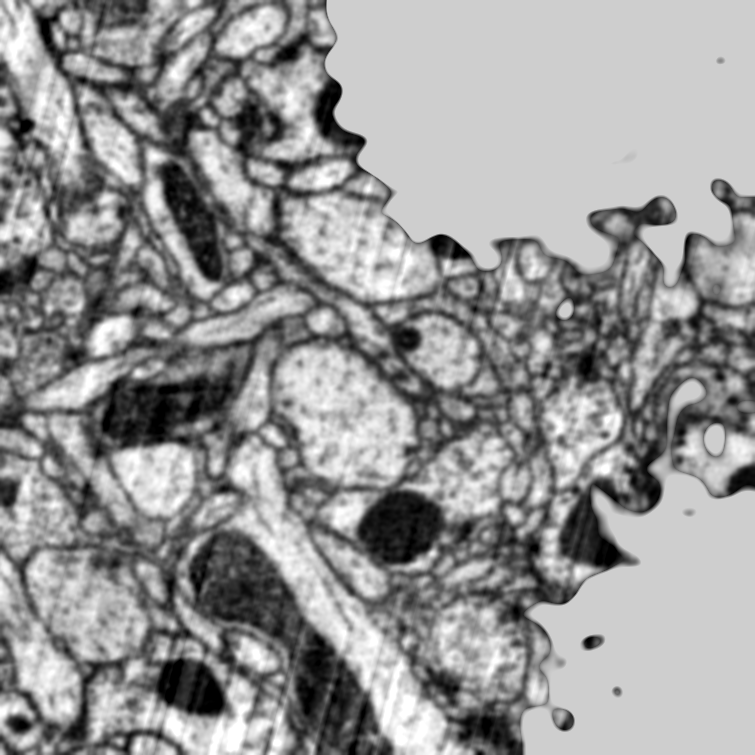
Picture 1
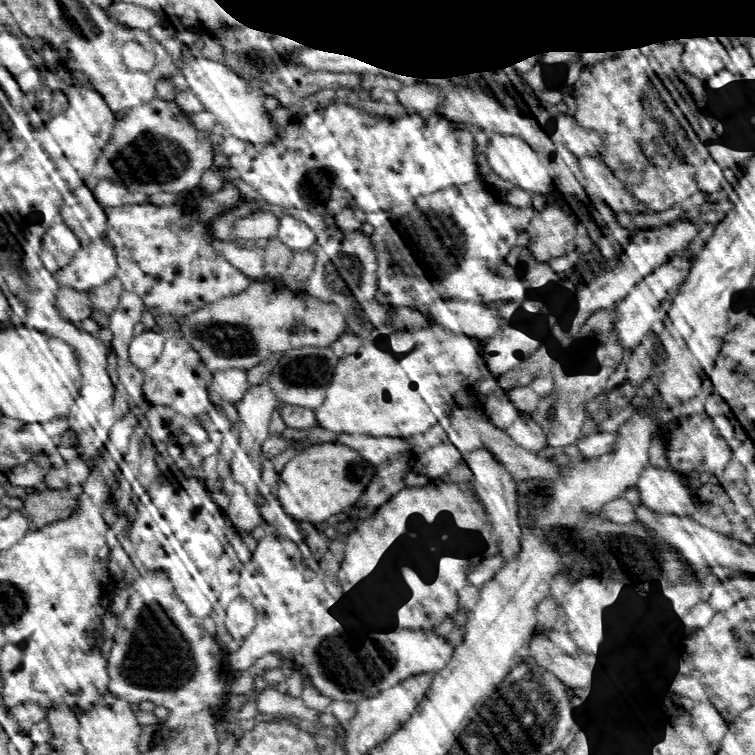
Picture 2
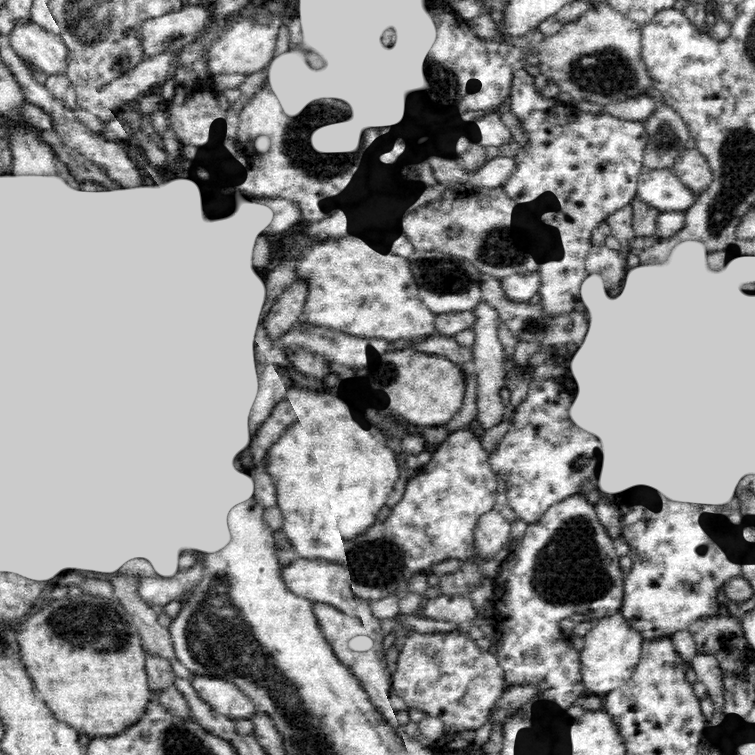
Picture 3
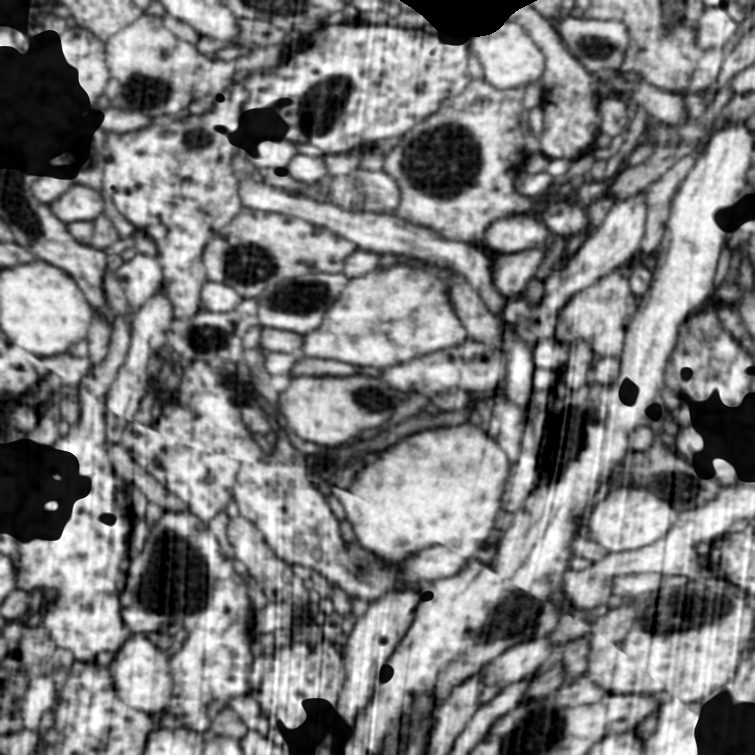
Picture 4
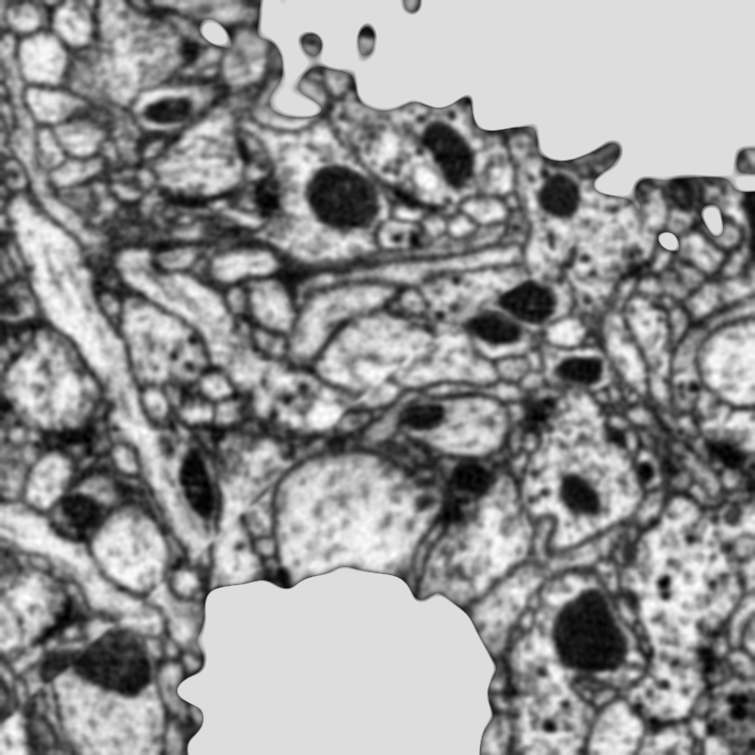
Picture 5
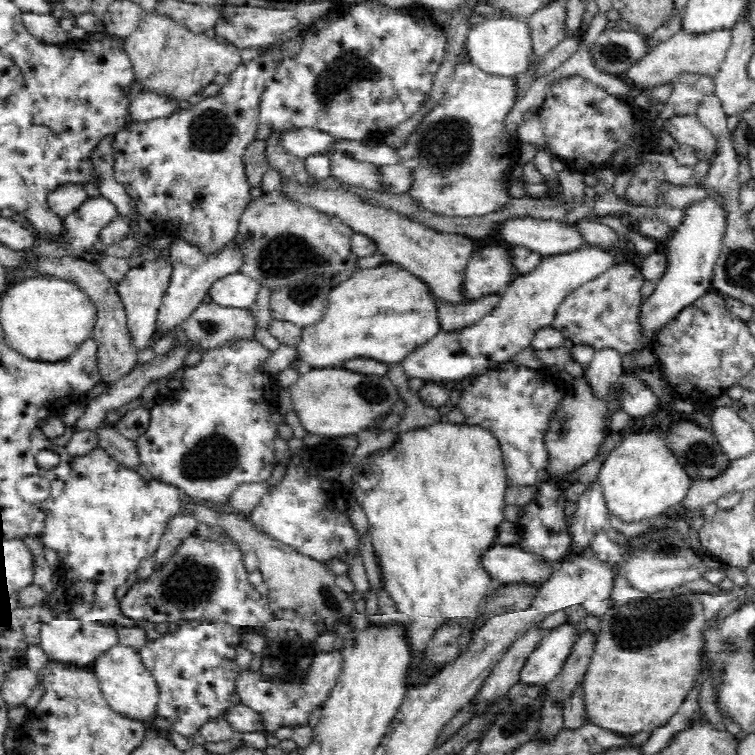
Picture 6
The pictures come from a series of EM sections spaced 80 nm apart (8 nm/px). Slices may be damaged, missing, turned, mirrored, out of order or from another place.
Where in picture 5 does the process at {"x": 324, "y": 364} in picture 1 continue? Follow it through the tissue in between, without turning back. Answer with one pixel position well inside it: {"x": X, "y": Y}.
{"x": 348, "y": 534}

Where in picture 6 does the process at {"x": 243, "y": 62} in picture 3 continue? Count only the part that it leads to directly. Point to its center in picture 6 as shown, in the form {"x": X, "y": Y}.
{"x": 501, "y": 48}

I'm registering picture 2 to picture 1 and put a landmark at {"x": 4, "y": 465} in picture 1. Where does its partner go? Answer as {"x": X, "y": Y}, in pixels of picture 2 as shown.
{"x": 753, "y": 618}

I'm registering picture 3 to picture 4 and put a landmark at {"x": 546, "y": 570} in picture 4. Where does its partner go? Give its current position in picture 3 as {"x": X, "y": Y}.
{"x": 221, "y": 571}

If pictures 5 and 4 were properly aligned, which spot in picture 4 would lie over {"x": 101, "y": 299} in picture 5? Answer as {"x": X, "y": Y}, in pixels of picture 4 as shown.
{"x": 650, "y": 269}

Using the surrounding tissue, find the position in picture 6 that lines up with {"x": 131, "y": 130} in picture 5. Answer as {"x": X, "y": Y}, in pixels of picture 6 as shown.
{"x": 637, "y": 76}

